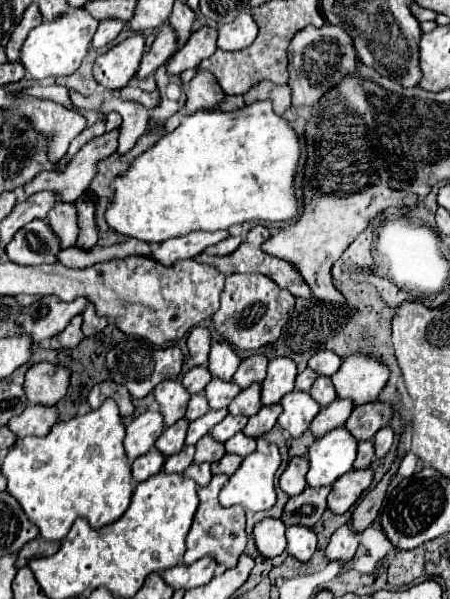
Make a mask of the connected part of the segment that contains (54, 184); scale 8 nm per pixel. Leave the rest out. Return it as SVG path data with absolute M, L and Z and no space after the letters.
M117 129L107 131L105 135L93 139L89 145L85 145L67 165L65 173L55 171L43 171L39 177L35 177L31 183L25 185L25 193L33 195L37 191L57 191L61 201L77 201L91 185L91 181L97 175L97 165L113 155L117 151Z

